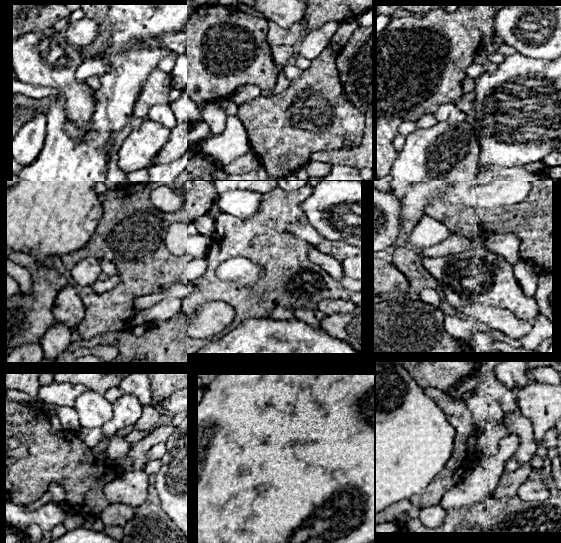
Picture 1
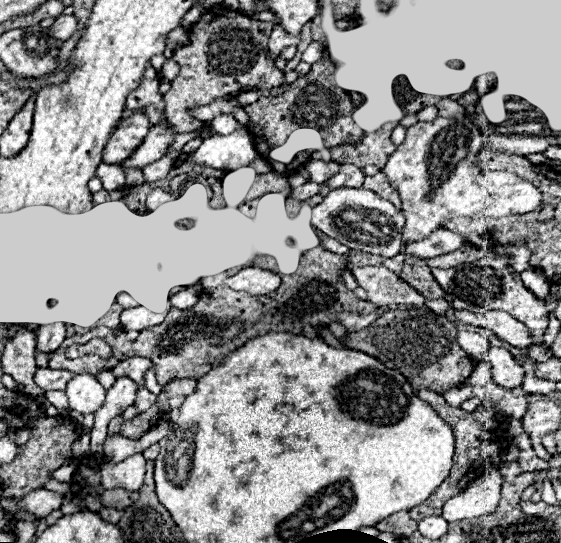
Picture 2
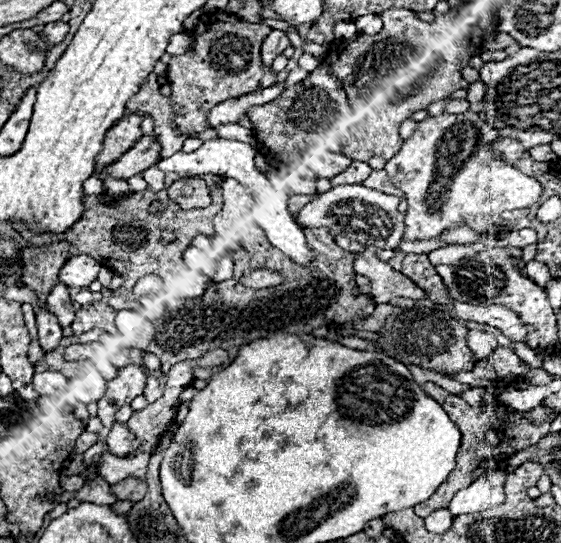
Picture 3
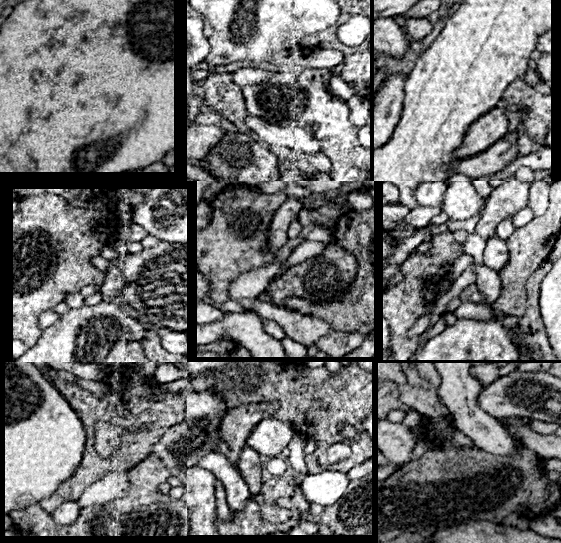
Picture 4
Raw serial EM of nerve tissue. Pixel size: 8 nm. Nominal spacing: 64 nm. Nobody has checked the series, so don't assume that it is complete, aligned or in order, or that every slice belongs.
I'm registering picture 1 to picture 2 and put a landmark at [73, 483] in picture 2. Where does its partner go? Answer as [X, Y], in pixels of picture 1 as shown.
[79, 495]

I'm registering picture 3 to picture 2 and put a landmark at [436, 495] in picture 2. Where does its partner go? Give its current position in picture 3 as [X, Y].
[440, 491]

